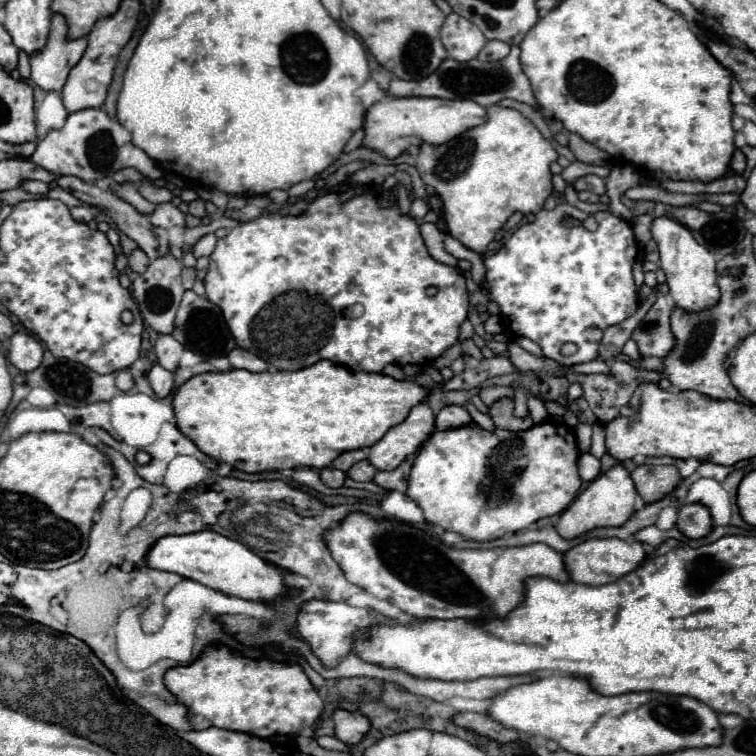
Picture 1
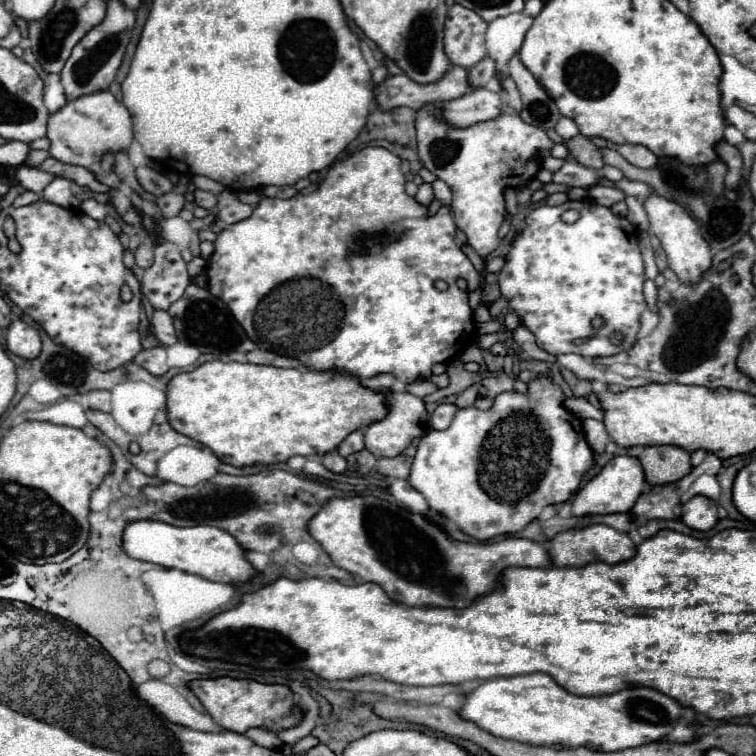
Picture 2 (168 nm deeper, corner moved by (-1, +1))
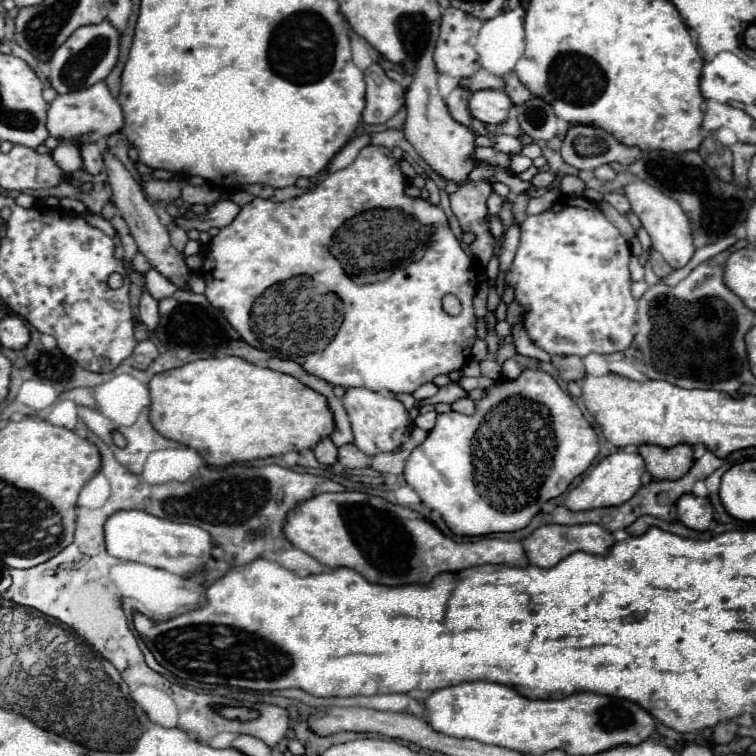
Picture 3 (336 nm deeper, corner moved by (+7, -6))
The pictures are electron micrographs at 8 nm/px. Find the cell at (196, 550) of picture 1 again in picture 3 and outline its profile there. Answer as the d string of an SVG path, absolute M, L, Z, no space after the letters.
M144 510L114 512L104 524L104 540L108 554L114 558L142 562L180 576L202 570L202 566L212 558L212 536L206 534L206 530L182 522L170 522L166 518L152 516Z

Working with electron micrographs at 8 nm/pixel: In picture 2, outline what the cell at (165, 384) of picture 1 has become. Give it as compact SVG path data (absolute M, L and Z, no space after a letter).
M156 347L156 349L148 349L148 351L140 351L134 361L138 365L142 365L146 371L150 371L156 377L162 377L168 371L168 363L166 363L166 349L164 347Z

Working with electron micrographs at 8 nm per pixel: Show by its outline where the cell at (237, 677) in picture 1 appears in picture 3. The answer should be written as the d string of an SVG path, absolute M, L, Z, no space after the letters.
M220 708L220 714L226 718L236 718L236 720L252 720L258 718L256 710L248 710L248 708Z

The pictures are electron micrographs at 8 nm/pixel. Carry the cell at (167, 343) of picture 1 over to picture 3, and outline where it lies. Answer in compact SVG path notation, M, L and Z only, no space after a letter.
M148 290L140 296L140 322L144 322L150 330L158 326L158 300L152 298Z

